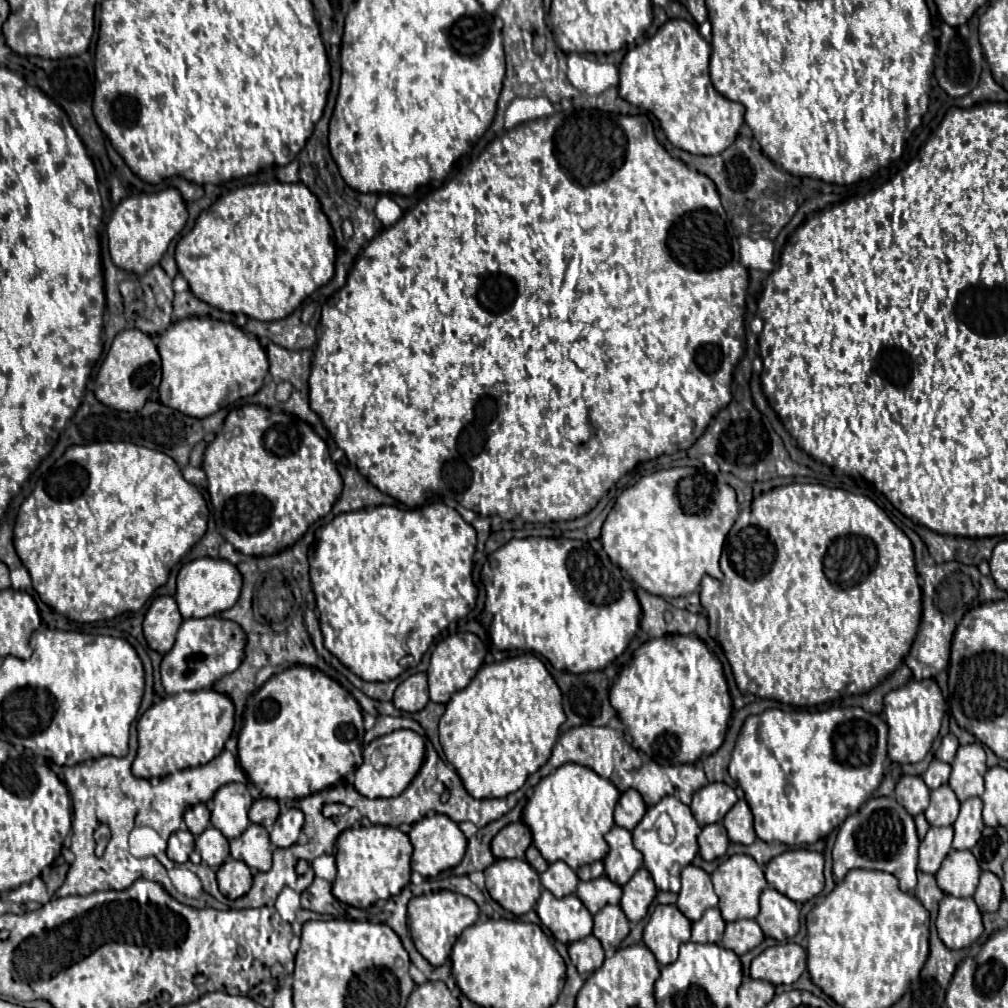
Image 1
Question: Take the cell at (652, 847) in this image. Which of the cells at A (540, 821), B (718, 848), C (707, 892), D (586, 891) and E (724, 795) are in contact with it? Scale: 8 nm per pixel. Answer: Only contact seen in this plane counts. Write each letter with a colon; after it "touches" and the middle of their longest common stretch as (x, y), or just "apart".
A: apart
B: touches (697, 841)
C: touches (680, 876)
D: apart
E: touches (694, 816)

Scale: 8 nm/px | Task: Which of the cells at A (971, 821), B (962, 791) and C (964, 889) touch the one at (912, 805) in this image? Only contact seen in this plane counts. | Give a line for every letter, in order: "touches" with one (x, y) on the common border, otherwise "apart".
A: apart
B: apart
C: apart

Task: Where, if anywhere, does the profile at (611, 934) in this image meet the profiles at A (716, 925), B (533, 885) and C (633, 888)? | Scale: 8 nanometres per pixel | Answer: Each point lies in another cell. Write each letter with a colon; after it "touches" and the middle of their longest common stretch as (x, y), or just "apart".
A: apart
B: apart
C: touches (624, 914)

